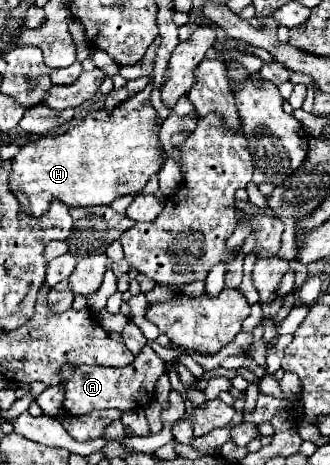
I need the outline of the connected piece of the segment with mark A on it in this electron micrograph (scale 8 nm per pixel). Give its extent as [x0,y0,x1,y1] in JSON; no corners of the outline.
[65,347,165,415]

